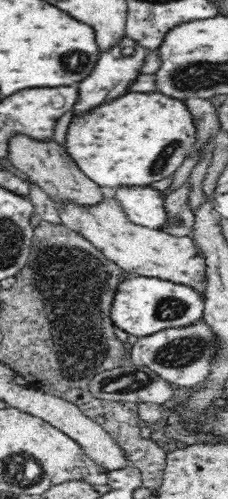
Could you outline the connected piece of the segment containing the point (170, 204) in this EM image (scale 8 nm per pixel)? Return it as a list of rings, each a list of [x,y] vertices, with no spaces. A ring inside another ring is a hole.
[[[188,181],[182,188],[163,199],[165,223],[159,227],[162,233],[173,237],[188,237],[194,231],[195,215],[187,205]]]

